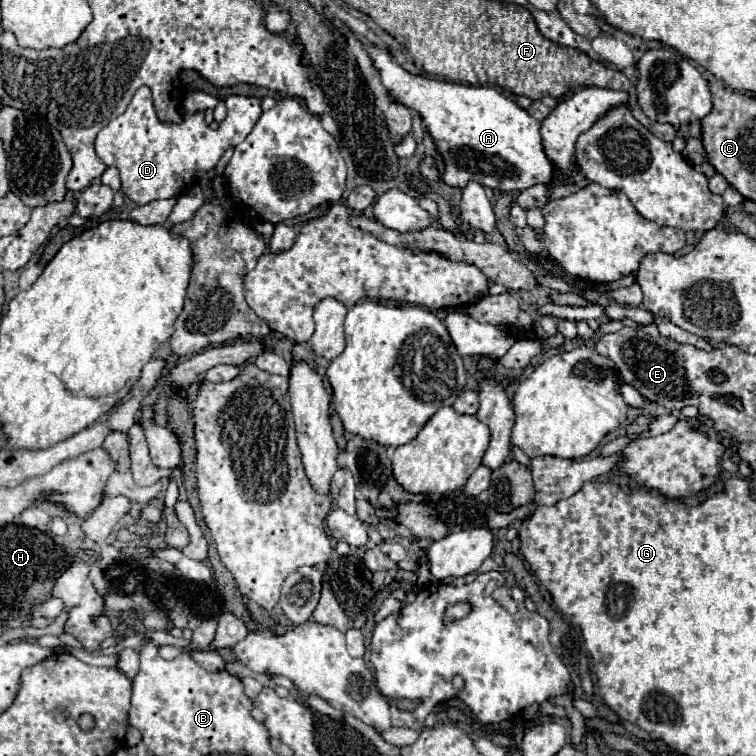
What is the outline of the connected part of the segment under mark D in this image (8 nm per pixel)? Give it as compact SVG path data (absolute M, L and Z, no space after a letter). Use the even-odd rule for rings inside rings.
M140 88L130 106L122 116L112 120L100 130L96 138L96 154L108 164L120 170L122 192L136 204L148 204L158 198L172 198L186 192L204 172L212 170L220 156L230 148L238 146L254 128L262 114L260 100L248 96L226 98L226 120L212 130L204 122L204 112L188 116L182 112L180 124L164 124L158 120L152 106L150 88Z

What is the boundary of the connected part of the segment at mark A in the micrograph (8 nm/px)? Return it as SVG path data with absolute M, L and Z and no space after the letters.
M364 44L364 48L390 96L420 114L422 124L434 138L438 154L444 158L444 184L464 188L468 182L478 182L494 190L516 192L554 180L554 164L542 148L540 122L514 100L502 96L492 86L456 84L410 74L396 62L390 50L372 44Z

